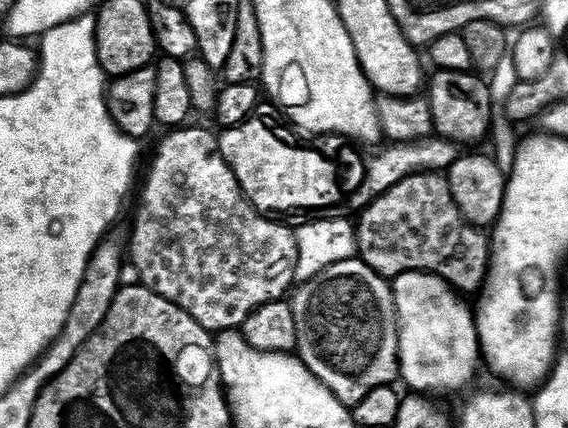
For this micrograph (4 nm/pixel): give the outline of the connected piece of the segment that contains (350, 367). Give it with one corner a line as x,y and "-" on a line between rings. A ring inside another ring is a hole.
353,257
324,269
314,279
301,284
293,295
298,334
297,358
340,402
353,409
373,390
399,382
398,309
394,304
394,288
385,275
378,275
361,258

